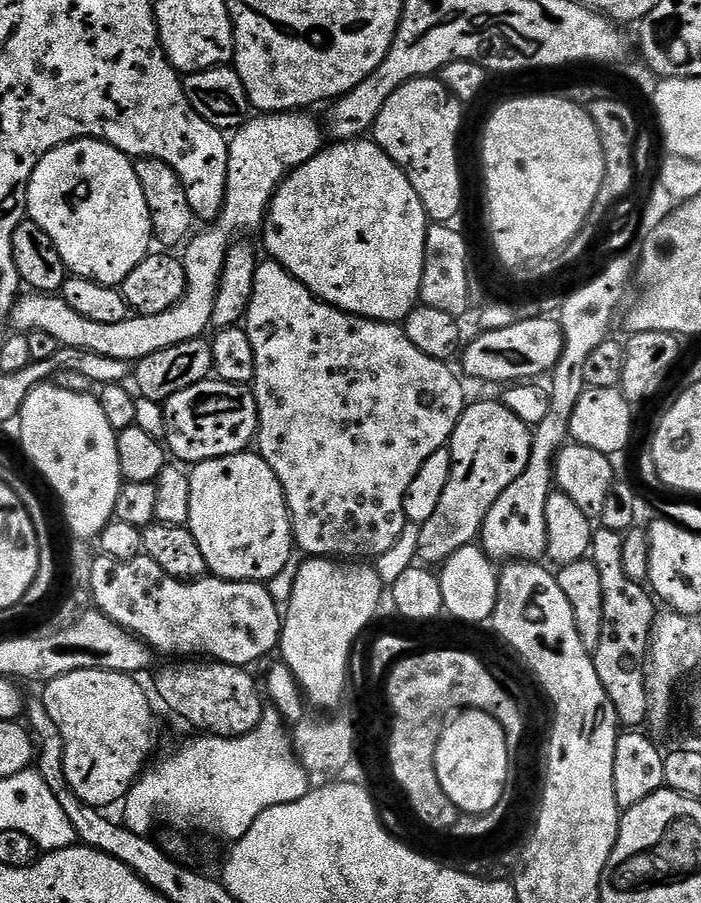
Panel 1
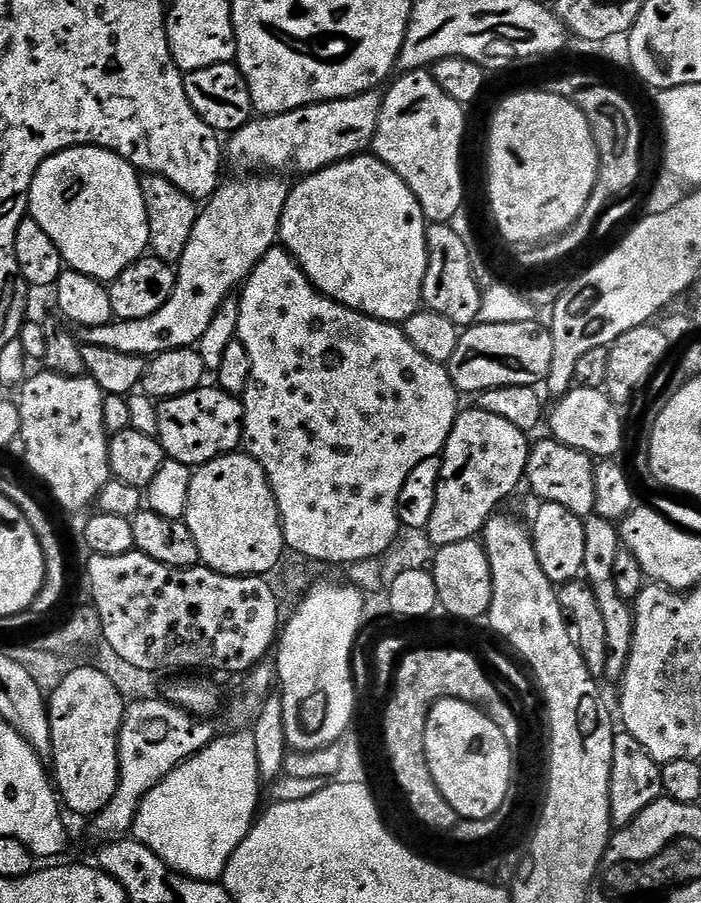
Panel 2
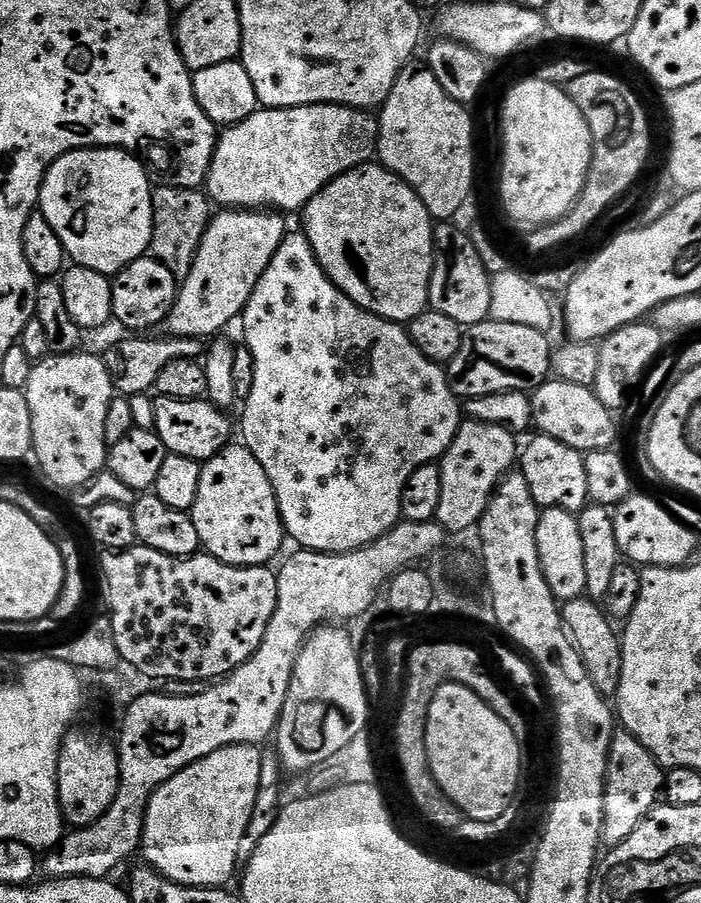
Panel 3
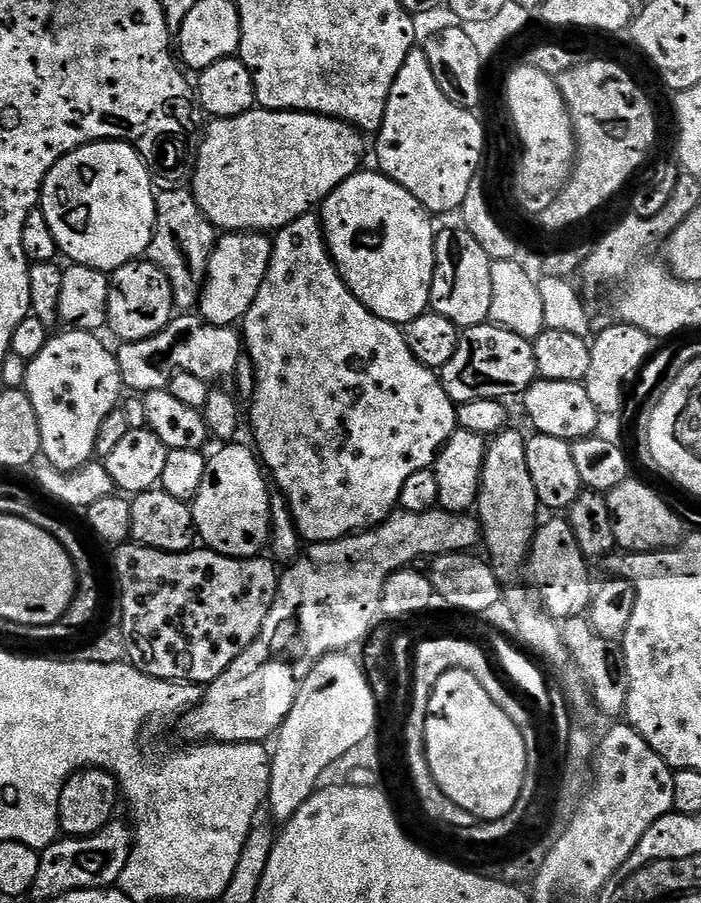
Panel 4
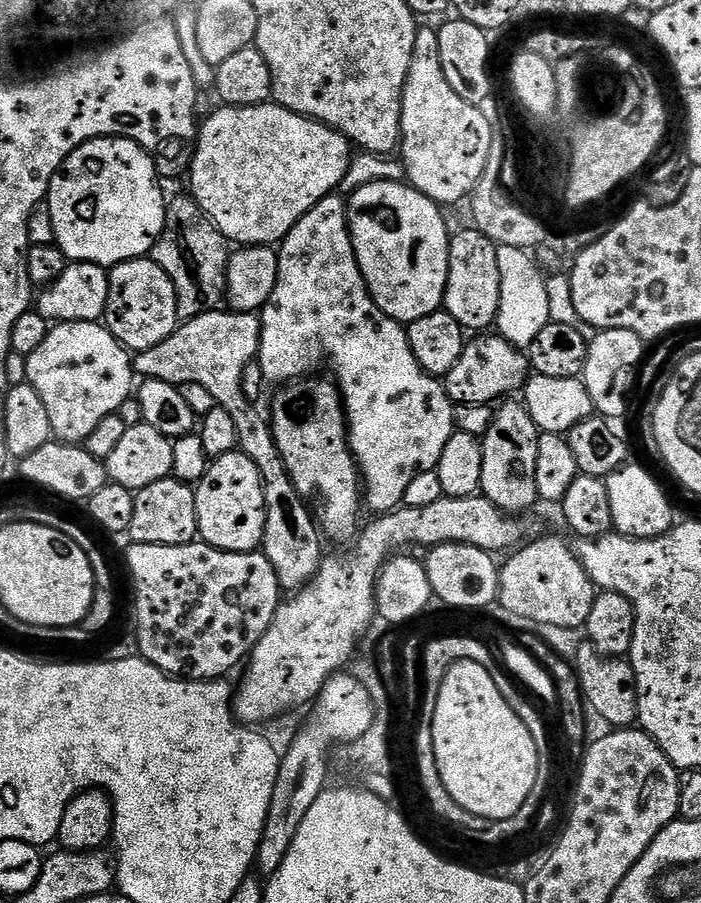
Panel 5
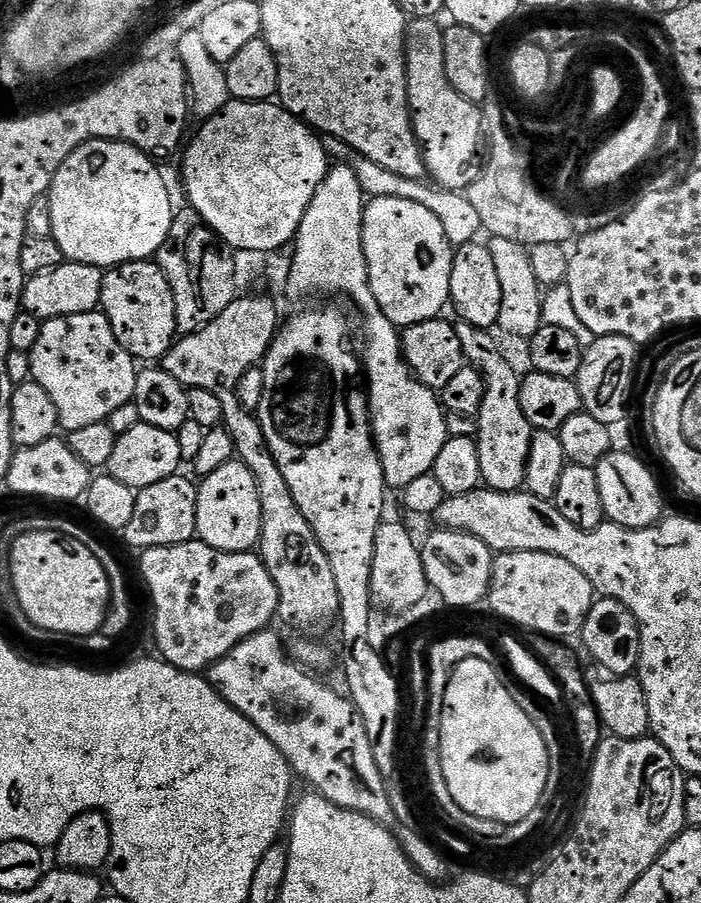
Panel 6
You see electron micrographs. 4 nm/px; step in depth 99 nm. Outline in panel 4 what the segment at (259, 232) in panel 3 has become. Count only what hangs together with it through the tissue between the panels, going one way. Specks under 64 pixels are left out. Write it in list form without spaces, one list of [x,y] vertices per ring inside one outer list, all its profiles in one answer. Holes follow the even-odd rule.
[[[224,232],[210,254],[208,276],[200,294],[199,315],[218,326],[236,326],[254,306],[272,257],[272,240],[259,232]]]

